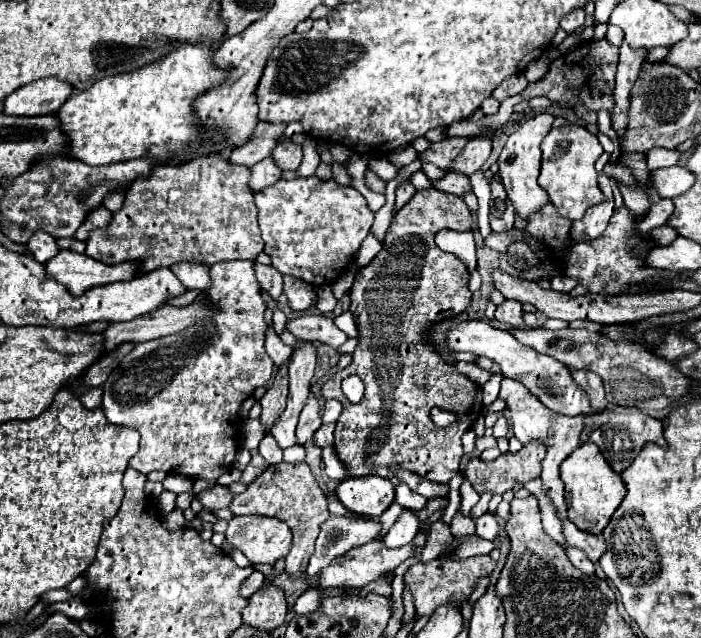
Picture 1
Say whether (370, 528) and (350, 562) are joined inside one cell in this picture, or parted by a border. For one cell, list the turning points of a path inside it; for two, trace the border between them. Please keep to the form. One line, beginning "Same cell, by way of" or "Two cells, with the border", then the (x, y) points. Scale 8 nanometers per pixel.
Two cells, with the border (319, 587), (320, 576), (324, 568), (327, 568), (336, 558), (342, 557), (351, 549), (362, 547), (375, 540)

